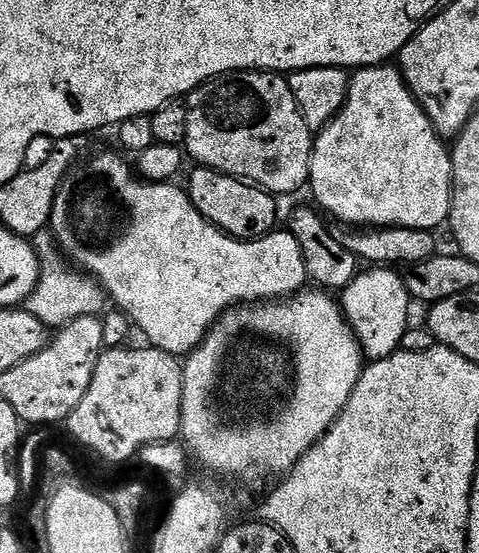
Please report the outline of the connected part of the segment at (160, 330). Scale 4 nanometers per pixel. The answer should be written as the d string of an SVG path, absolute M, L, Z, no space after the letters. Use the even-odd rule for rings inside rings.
M121 152L118 153L98 153L95 157L90 158L87 156L85 160L75 165L67 173L56 191L56 199L52 203L52 215L48 228L53 233L53 240L56 242L58 249L82 273L93 275L96 278L98 284L105 289L107 298L129 317L135 330L138 331L139 329L140 332L146 333L147 339L150 340L147 342L153 348L170 353L173 357L179 359L185 358L193 353L194 348L204 340L207 331L217 323L221 313L225 313L226 310L233 309L243 303L285 299L299 292L305 286L302 284L307 284L306 264L302 258L302 252L296 243L296 239L289 231L282 231L282 233L281 231L275 231L266 237L258 238L256 241L239 241L236 237L230 237L223 233L221 229L217 229L212 223L208 223L208 219L204 219L204 215L200 215L200 211L196 211L196 207L190 202L189 192L185 188L177 189L177 184L174 183L159 183L143 179L132 168L131 162L129 165L125 161L127 158Z

